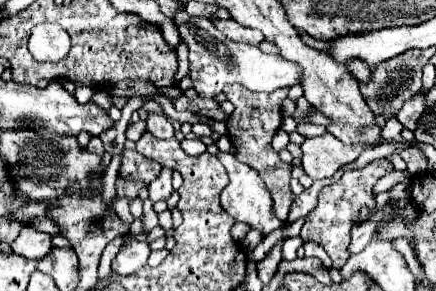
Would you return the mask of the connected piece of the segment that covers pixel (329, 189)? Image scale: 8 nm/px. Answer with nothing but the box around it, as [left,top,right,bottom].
[300,158,392,268]

